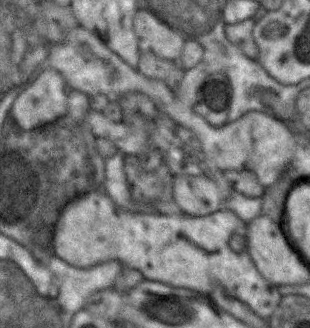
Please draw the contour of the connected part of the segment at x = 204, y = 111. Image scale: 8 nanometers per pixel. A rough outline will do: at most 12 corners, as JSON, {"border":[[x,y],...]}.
{"border":[[225,73],[207,76],[194,111],[212,126],[227,123],[232,85]]}

